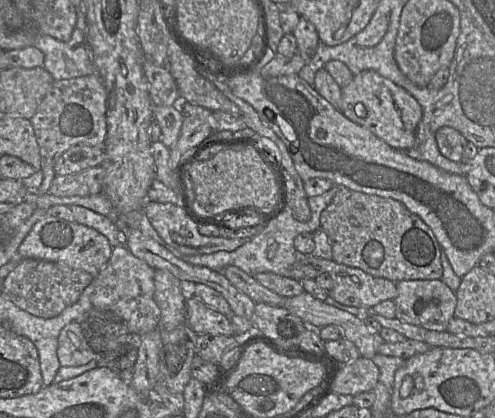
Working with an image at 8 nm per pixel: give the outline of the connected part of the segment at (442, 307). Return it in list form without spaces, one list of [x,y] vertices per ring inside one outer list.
[[[441,279],[401,280],[396,283],[396,287],[394,303],[397,319],[428,330],[447,331],[448,323],[454,317],[456,294]]]

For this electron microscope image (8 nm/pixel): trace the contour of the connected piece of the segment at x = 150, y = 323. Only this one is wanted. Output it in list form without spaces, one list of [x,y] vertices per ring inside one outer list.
[[[126,245],[112,247],[109,261],[92,281],[90,300],[93,308],[110,311],[122,318],[134,337],[158,328],[160,309],[154,300],[154,272],[146,262],[133,256]]]

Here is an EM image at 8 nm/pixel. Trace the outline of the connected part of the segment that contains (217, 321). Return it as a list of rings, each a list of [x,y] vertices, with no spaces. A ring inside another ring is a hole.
[[[186,298],[186,323],[196,334],[233,336],[235,331],[229,317],[206,305],[200,298]]]

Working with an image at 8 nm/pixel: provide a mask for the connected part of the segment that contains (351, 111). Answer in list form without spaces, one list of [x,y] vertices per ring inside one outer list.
[[[372,70],[354,75],[352,81],[341,89],[340,111],[345,117],[367,128],[375,136],[397,150],[408,150],[414,145],[416,129],[422,119],[422,108],[409,92]]]

